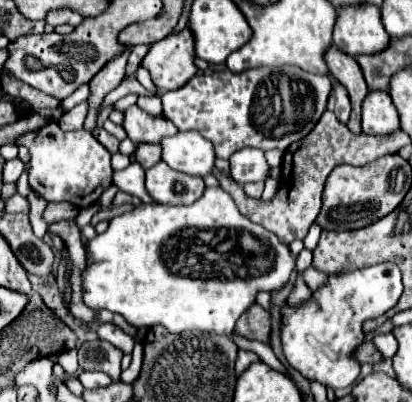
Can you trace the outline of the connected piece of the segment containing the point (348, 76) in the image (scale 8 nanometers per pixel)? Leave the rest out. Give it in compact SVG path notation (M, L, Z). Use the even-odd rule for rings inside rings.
M334 45L326 51L326 63L328 63L332 77L336 77L348 89L348 97L352 101L352 115L348 121L348 129L354 133L362 133L360 107L370 91L368 91L368 85L364 81L362 71L360 71L360 65L356 63L354 57L348 57L346 53L342 53Z

